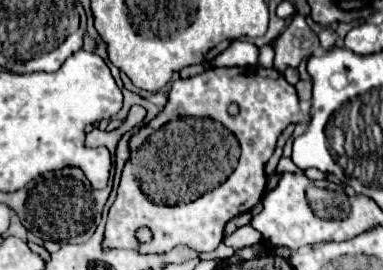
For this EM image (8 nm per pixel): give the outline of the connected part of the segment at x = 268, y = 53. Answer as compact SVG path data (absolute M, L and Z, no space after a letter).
M267 44L259 49L258 65L265 68L273 67L275 52L272 45Z

